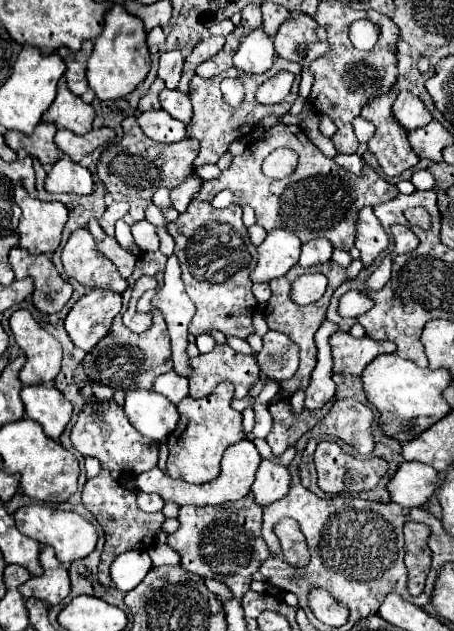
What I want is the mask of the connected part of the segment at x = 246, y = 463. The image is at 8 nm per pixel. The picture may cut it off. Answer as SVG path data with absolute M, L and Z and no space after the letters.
M242 439L240 443L234 443L232 447L226 449L226 453L222 457L222 471L220 471L218 479L214 479L212 483L190 485L190 483L184 483L180 479L172 479L157 466L138 475L138 477L134 477L134 479L136 479L136 485L138 485L140 491L158 493L162 499L174 501L178 505L220 505L220 503L226 503L226 501L242 499L250 491L258 467L260 467L260 453L258 453L258 449L254 447L252 441Z

